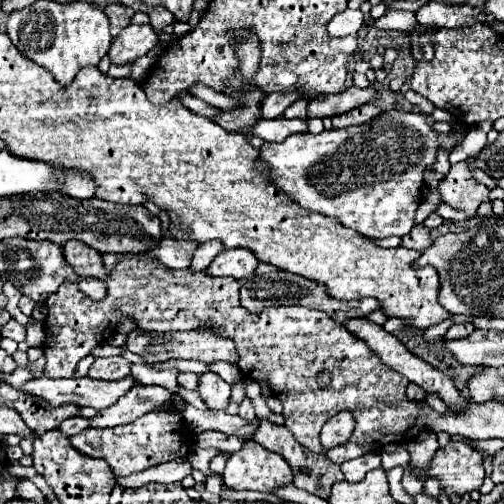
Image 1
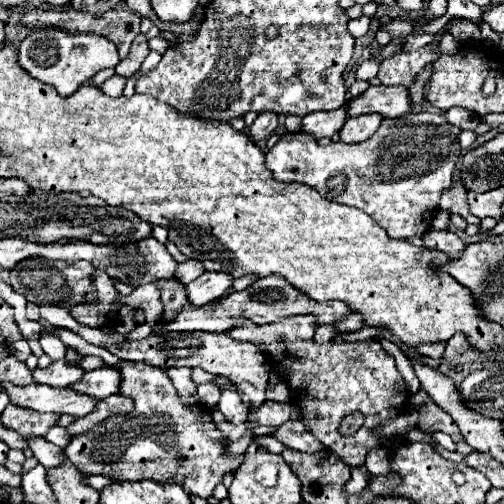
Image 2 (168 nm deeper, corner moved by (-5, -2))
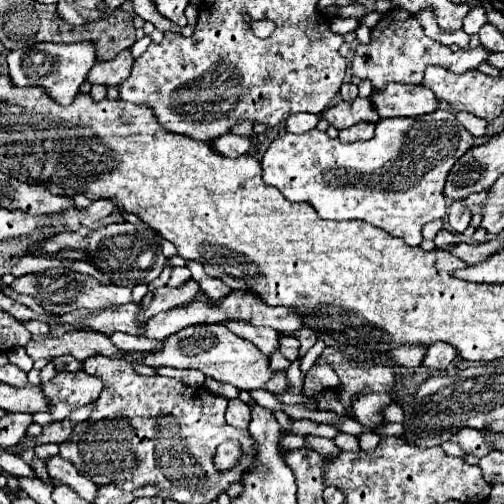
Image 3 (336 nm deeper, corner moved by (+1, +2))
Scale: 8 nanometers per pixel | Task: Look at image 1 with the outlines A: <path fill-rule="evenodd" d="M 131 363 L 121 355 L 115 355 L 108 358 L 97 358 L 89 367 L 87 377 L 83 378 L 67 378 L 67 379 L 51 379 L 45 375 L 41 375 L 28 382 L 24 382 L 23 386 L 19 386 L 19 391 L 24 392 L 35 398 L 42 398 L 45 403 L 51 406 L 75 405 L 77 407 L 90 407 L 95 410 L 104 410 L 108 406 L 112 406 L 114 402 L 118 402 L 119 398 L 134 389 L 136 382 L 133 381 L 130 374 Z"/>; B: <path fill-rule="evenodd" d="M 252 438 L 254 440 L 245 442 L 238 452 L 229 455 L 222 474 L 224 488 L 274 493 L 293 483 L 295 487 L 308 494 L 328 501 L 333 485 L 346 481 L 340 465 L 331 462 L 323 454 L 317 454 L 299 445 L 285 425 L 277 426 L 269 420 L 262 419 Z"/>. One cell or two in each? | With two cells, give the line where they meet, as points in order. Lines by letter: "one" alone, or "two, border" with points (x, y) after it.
A: two, border (128, 376), (115, 380), (99, 380), (87, 377)
B: two, border (253, 441), (271, 451), (275, 451), (282, 457), (291, 470), (293, 482)

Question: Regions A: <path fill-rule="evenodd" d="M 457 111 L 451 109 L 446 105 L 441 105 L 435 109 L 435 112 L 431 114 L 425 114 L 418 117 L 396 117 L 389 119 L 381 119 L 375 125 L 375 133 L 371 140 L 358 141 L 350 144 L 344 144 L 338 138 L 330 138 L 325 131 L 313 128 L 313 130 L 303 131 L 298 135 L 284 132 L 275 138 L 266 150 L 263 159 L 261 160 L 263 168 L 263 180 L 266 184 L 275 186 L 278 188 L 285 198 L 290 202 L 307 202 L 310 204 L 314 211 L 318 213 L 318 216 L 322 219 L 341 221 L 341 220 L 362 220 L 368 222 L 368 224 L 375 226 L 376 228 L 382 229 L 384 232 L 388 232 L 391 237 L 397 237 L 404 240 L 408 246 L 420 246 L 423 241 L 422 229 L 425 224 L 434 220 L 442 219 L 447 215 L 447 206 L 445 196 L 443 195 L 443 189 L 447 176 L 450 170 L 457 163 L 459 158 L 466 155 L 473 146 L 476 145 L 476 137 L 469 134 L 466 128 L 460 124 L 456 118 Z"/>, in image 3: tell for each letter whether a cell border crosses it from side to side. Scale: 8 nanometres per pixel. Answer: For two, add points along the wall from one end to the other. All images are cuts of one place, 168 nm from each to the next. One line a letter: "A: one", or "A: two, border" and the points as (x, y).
A: one

